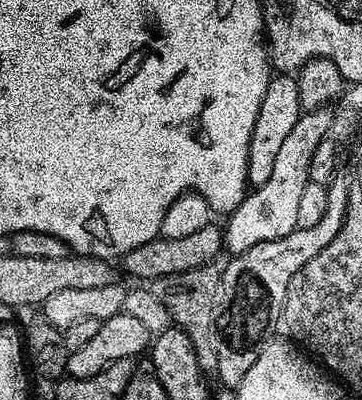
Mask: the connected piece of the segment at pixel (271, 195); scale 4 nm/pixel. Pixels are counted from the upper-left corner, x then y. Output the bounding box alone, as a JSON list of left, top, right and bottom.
[235,108,332,225]

